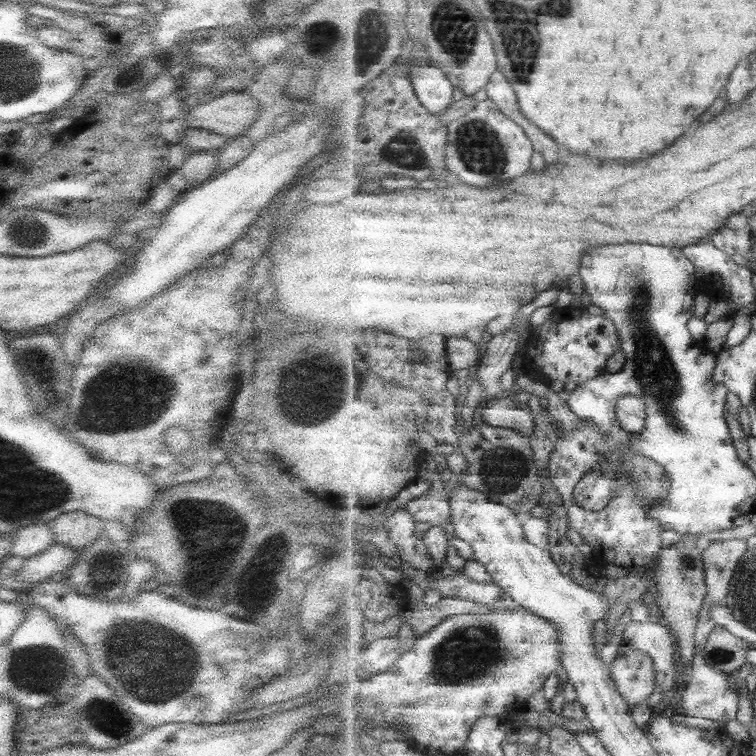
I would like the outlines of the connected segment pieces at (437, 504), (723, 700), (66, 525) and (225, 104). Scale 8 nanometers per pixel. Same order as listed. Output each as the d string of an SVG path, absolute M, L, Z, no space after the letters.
M438 480L428 492L410 502L406 508L417 517L418 522L429 523L446 529L448 521L453 520L452 500L444 492L445 482Z
M697 651L694 656L694 672L692 672L688 687L685 689L685 694L681 696L679 704L676 703L676 700L673 700L669 713L675 711L676 707L679 706L679 712L685 716L708 718L721 722L723 725L732 720L737 720L738 710L740 710L740 697L742 696L732 689L733 683L730 680L729 673L716 670L714 666L710 666L702 651Z
M82 511L60 514L52 521L52 532L56 544L66 544L76 550L90 546L104 531L101 518Z
M230 91L204 104L198 103L196 108L188 111L186 121L187 124L194 128L202 128L219 135L224 135L231 141L244 134L248 134L248 130L252 123L258 119L260 113L260 102L255 96L247 92Z

